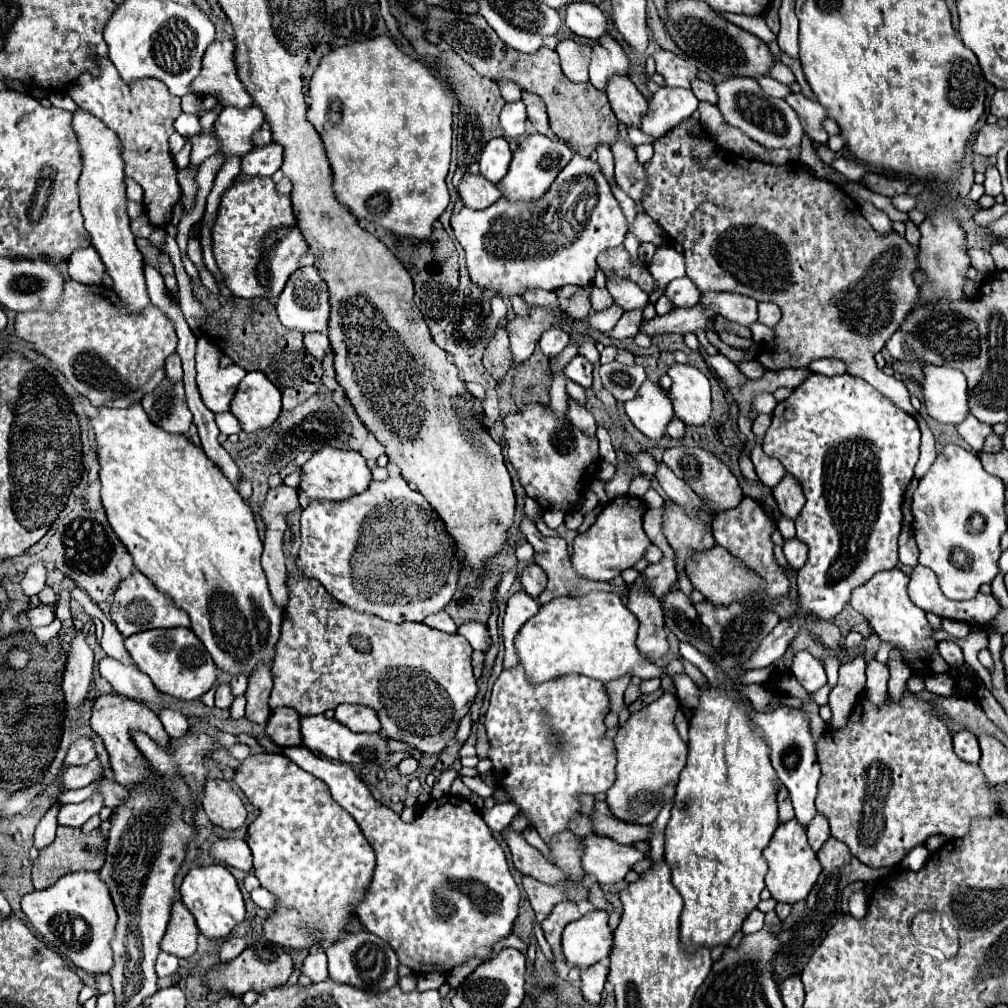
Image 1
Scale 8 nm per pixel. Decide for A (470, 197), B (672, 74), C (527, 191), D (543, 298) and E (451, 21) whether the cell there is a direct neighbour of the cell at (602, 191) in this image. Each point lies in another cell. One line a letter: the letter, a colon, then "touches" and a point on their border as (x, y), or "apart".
A: touches (485, 207)
B: apart
C: touches (544, 192)
D: touches (537, 289)
E: touches (581, 155)

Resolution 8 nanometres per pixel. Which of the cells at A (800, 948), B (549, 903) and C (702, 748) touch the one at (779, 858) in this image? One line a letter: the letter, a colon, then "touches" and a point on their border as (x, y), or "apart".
A: touches (818, 876)
B: apart
C: touches (764, 858)

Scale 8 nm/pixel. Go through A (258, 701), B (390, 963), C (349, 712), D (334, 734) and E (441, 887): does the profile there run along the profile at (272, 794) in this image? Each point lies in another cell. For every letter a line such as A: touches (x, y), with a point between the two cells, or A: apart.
A: apart
B: touches (340, 936)
C: apart
D: apart
E: touches (345, 812)

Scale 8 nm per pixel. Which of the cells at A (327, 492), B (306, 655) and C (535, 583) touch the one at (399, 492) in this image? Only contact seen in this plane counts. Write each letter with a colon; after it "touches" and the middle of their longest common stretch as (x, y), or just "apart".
A: touches (338, 502)
B: touches (353, 607)
C: apart

